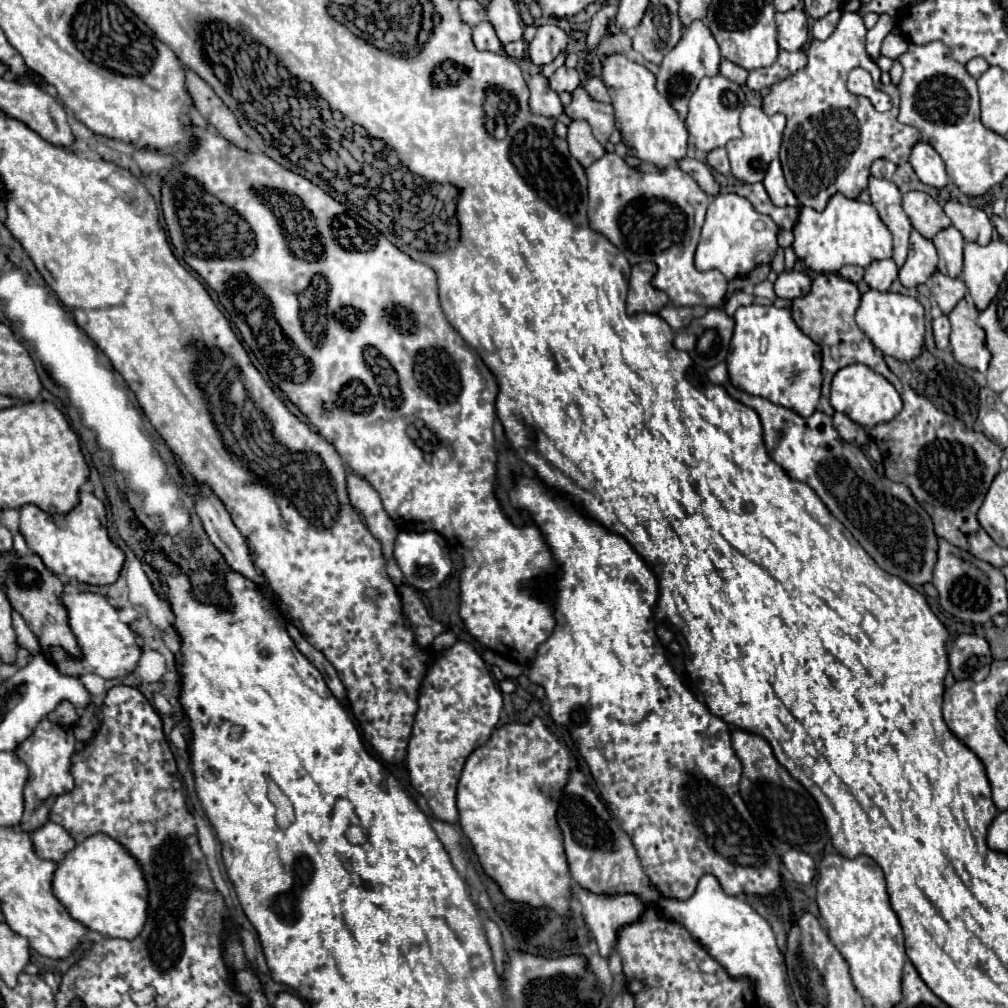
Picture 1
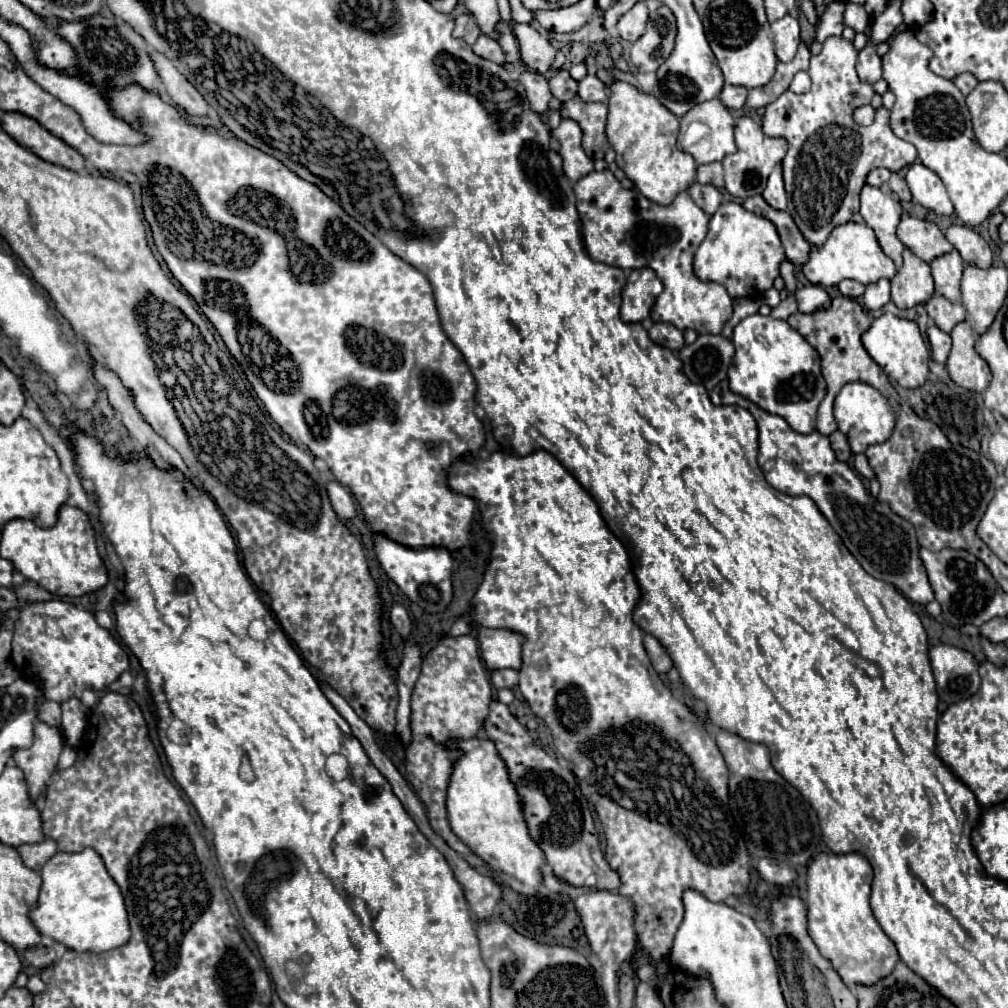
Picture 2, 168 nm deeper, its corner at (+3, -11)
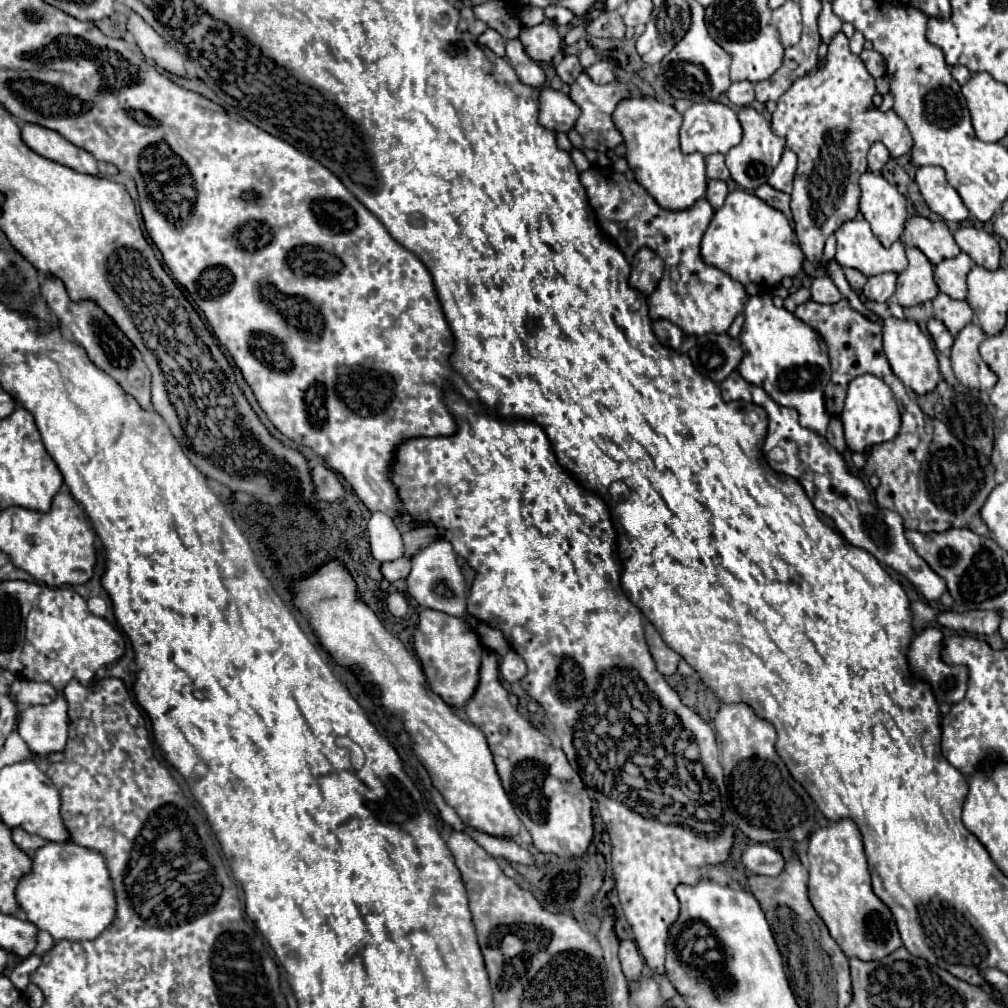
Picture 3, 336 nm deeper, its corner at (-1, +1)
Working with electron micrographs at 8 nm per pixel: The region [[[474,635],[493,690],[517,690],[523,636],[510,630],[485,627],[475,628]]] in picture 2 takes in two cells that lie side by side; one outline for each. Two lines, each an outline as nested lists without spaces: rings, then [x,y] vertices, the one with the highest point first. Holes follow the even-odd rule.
[[[478,627],[474,630],[480,657],[489,672],[503,668],[519,670],[523,636],[510,630]]]
[[[514,668],[494,670],[489,672],[489,679],[495,692],[501,690],[502,688],[517,690],[519,671]]]

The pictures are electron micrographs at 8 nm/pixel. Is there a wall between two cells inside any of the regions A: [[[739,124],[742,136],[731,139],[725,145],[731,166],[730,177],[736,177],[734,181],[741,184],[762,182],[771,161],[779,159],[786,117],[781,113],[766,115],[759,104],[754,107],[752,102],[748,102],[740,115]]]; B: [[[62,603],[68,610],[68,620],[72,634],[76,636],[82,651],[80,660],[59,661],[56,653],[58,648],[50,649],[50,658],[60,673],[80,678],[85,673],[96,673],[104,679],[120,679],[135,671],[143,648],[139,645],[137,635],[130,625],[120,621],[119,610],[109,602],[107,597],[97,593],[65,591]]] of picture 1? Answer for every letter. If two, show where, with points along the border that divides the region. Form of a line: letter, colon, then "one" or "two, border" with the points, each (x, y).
A: one
B: one

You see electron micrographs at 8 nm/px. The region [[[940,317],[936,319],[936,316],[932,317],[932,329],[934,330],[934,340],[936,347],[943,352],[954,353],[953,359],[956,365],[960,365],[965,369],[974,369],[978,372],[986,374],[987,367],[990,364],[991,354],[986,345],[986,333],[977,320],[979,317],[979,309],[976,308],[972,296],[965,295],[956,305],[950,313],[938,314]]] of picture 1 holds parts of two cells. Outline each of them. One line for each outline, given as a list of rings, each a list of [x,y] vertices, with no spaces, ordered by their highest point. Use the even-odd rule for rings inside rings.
[[[965,295],[947,316],[951,324],[949,353],[954,353],[954,363],[986,374],[991,354],[986,345],[986,333],[977,323],[979,309],[972,296]]]
[[[940,313],[940,317],[936,319],[936,316],[932,317],[932,329],[934,330],[934,340],[936,347],[943,352],[946,349],[946,352],[950,351],[950,335],[951,335],[951,324],[948,319],[947,314]]]

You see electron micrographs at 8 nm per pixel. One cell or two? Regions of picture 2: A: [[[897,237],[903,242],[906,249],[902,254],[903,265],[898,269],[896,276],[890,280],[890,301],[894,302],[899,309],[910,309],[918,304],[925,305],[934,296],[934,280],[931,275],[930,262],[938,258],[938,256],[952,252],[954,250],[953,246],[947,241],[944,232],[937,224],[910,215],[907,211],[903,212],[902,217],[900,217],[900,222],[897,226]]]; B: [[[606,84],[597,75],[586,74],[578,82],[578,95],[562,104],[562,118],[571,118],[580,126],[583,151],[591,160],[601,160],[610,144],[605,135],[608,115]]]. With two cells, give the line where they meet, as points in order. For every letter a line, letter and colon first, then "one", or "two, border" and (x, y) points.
A: two, border (906, 249), (910, 249), (929, 264)
B: two, border (578, 94), (585, 101), (603, 101), (607, 103)

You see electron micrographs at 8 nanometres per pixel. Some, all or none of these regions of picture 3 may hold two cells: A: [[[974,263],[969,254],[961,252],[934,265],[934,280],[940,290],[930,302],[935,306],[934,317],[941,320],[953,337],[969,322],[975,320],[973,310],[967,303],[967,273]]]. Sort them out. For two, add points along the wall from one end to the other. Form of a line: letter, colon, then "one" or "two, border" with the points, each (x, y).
A: two, border (940, 292), (947, 293), (957, 299), (966, 299)

